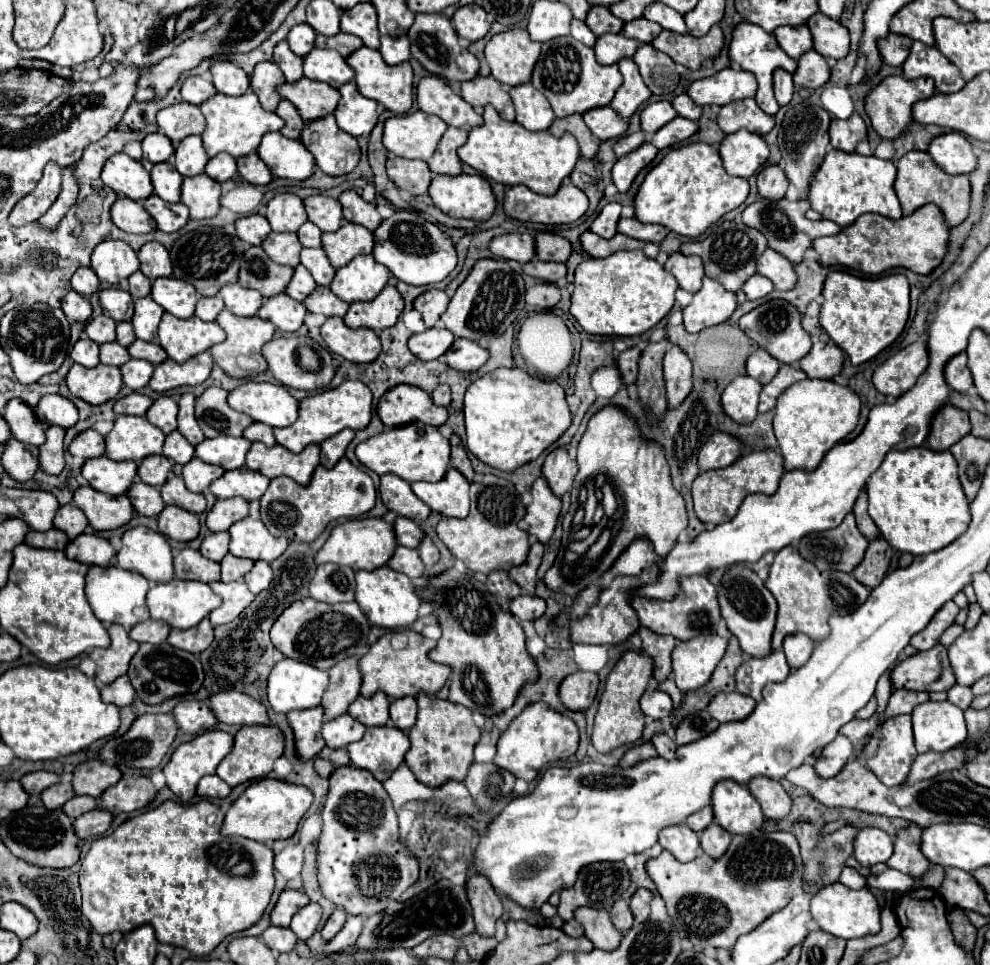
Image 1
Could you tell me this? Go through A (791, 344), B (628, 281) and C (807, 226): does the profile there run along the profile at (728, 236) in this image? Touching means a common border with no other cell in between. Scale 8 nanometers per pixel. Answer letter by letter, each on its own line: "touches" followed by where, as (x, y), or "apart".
A: apart
B: apart
C: touches (755, 229)

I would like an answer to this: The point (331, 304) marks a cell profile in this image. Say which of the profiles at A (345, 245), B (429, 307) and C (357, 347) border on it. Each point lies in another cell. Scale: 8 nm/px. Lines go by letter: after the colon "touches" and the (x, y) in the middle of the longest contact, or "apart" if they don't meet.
A: apart
B: apart
C: touches (334, 316)

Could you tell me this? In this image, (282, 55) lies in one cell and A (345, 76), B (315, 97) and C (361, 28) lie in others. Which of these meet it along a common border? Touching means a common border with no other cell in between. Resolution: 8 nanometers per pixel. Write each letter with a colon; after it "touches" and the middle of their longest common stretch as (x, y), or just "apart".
A: touches (302, 67)
B: touches (294, 81)
C: apart

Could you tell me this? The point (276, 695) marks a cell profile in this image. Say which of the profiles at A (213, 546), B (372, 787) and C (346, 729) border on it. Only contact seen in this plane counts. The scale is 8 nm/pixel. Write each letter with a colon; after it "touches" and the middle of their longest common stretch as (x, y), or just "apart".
A: apart
B: apart
C: apart

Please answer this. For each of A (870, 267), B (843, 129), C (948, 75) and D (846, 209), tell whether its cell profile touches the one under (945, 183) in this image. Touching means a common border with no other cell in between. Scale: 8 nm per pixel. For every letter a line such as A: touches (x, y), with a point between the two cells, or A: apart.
A: touches (935, 205)
B: apart
C: apart
D: touches (895, 190)

